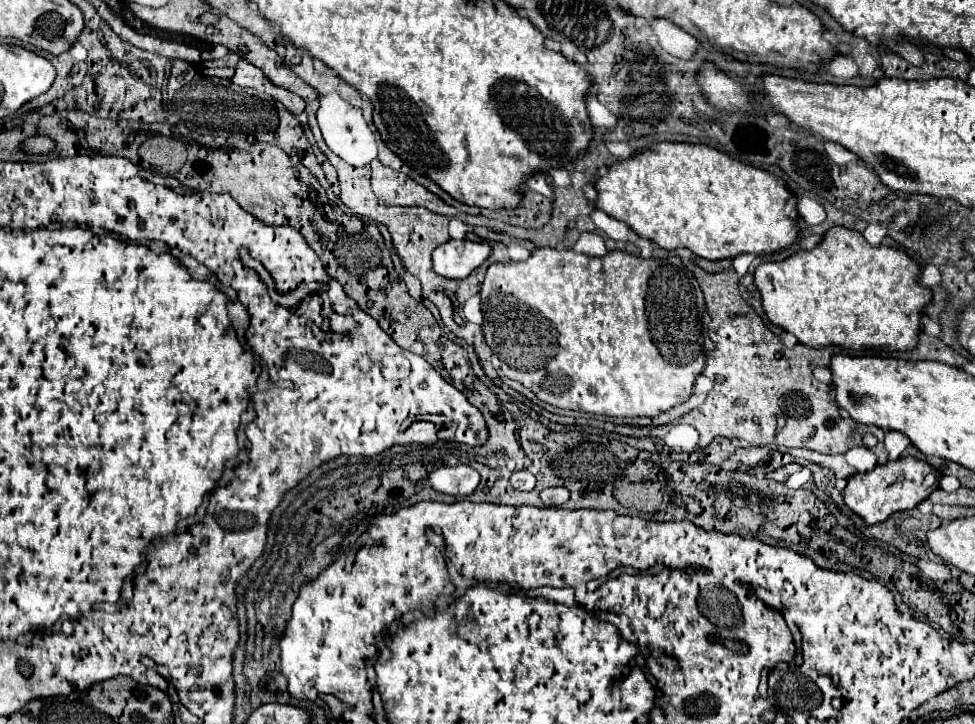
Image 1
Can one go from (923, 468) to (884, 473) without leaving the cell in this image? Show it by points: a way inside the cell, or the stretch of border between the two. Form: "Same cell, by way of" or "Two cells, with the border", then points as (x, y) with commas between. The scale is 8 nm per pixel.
Same cell, by way of (891, 468)

